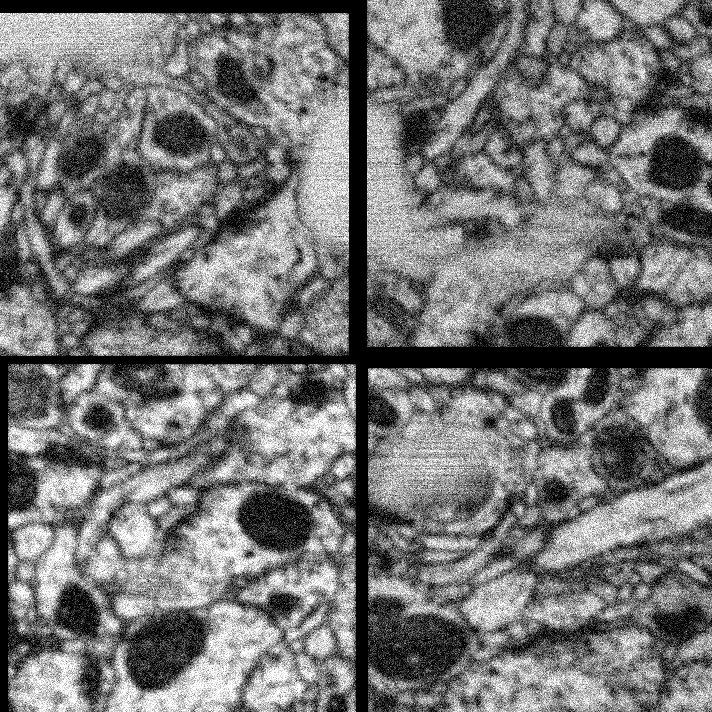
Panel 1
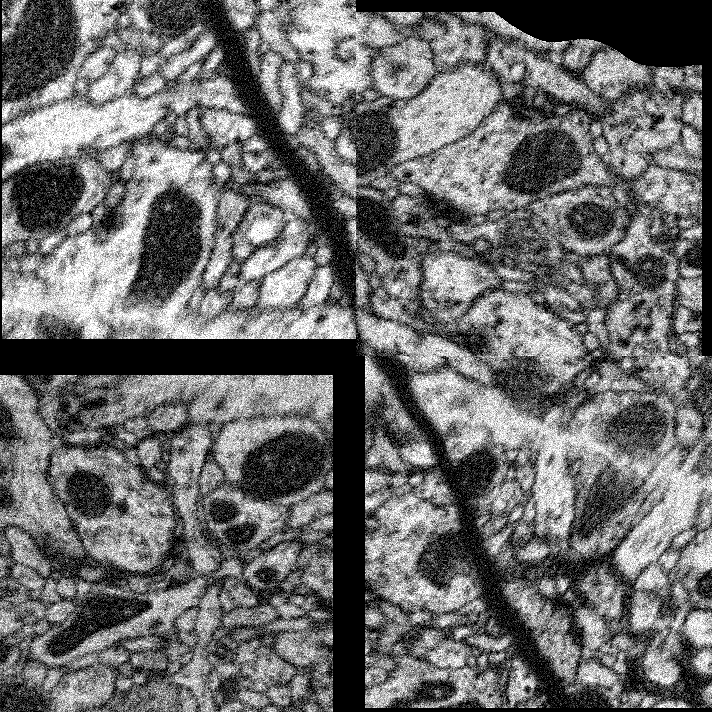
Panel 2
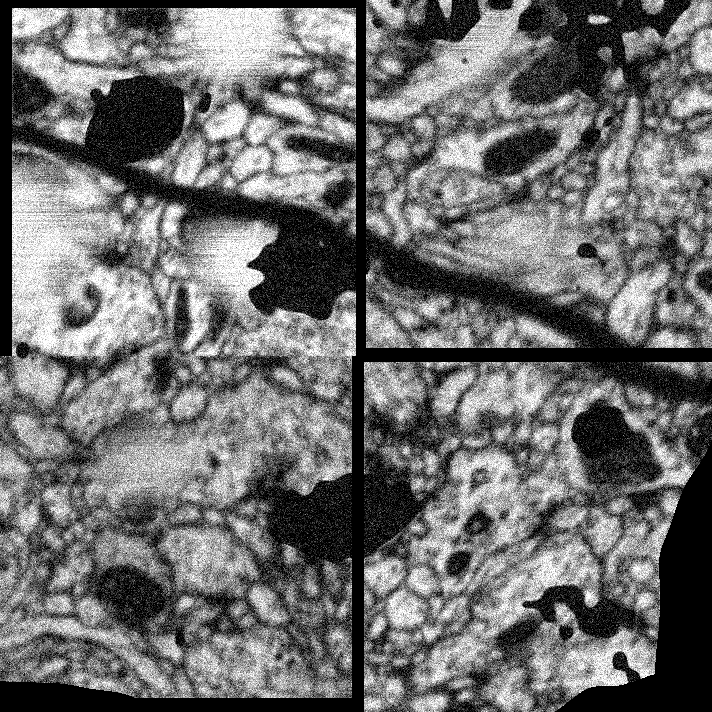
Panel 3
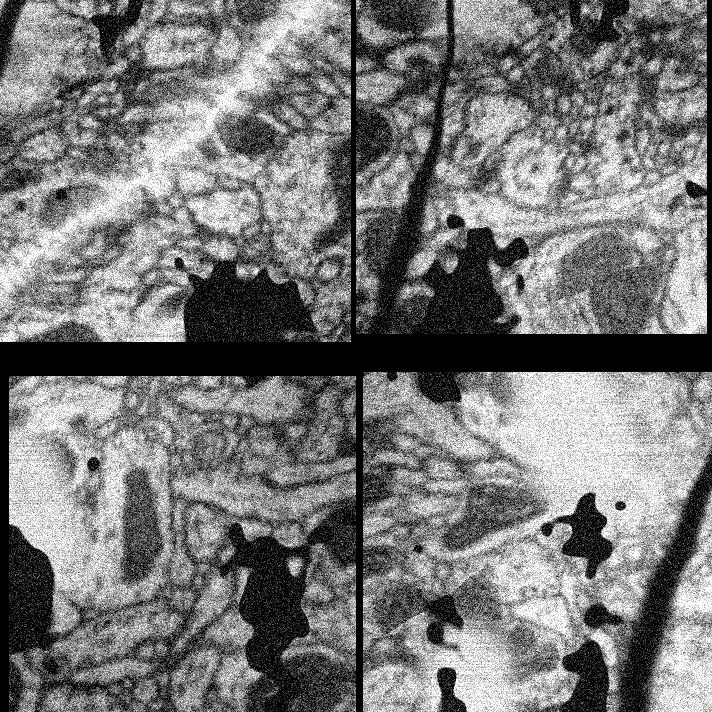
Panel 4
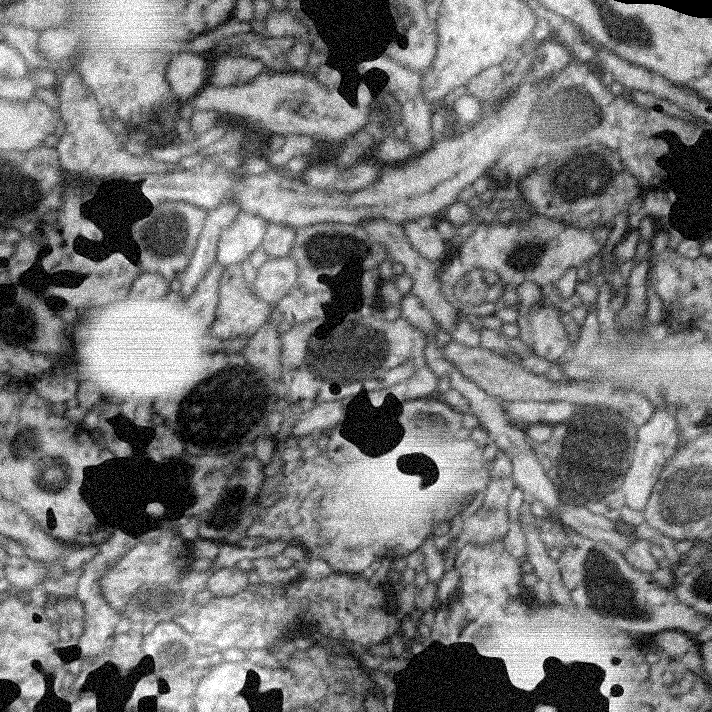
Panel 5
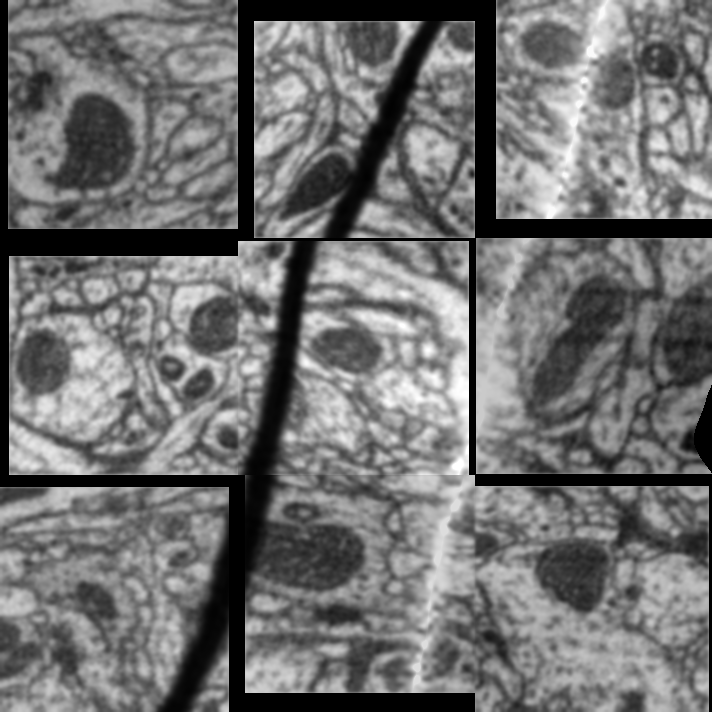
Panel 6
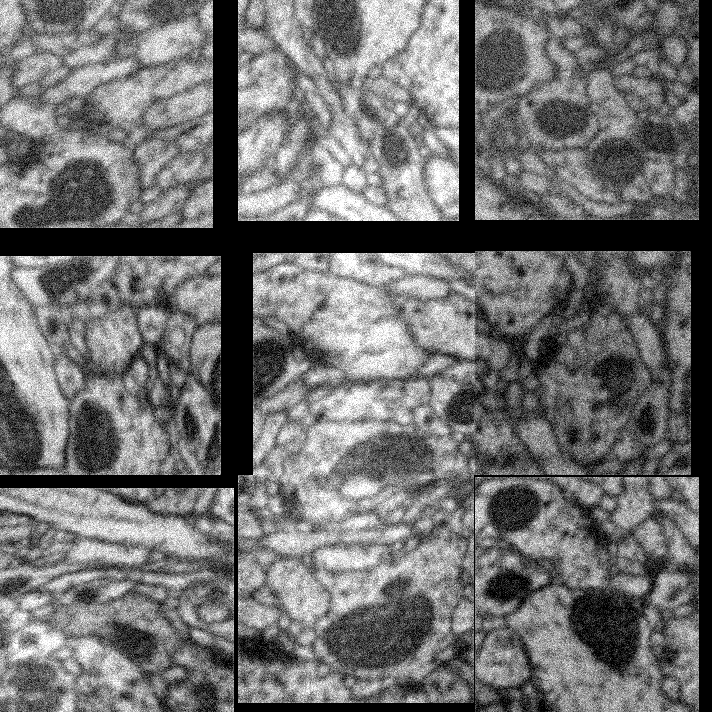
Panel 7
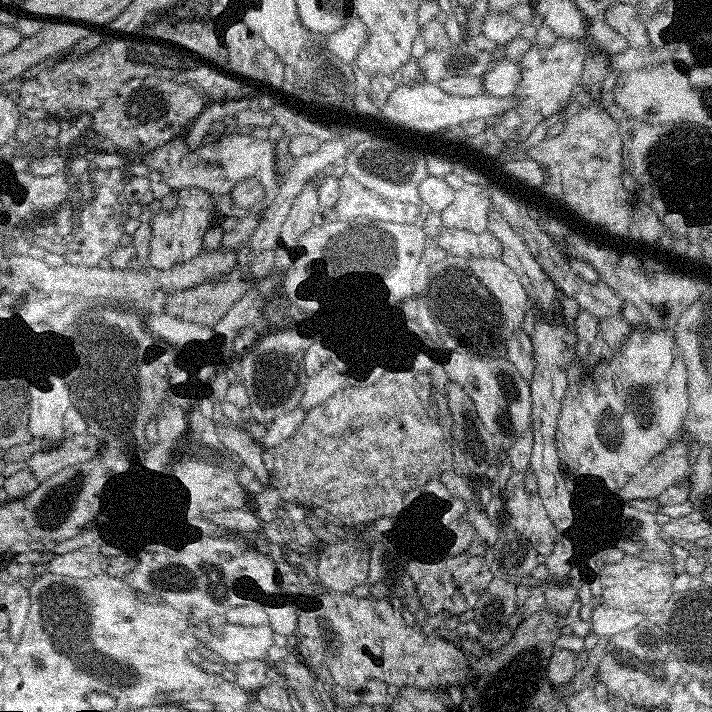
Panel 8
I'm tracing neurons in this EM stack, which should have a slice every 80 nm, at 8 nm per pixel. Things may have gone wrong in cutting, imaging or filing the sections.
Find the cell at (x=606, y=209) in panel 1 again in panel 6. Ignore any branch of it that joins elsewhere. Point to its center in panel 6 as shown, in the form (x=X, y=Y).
(x=180, y=172)

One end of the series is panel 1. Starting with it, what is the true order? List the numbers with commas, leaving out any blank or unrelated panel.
1, 7, 6, 2, 4, 8, 5, 3

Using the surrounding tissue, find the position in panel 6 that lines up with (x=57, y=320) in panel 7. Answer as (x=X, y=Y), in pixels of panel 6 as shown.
(x=44, y=275)

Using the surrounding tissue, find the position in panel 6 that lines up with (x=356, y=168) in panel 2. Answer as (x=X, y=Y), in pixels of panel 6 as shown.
(x=380, y=59)

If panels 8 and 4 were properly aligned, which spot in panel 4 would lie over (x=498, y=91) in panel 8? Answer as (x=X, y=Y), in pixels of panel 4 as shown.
(x=214, y=383)

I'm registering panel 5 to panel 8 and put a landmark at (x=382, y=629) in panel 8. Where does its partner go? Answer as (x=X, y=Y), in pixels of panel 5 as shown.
(x=311, y=665)

